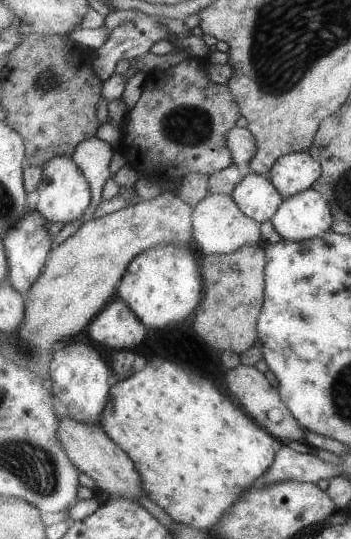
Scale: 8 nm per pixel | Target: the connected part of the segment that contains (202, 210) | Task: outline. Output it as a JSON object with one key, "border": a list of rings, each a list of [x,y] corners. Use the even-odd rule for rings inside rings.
{"border":[[[210,191],[210,194],[193,209],[193,237],[206,256],[235,254],[244,245],[258,245],[264,242],[260,235],[261,224],[255,219],[250,219],[240,209],[233,196],[224,193],[220,195]]]}

